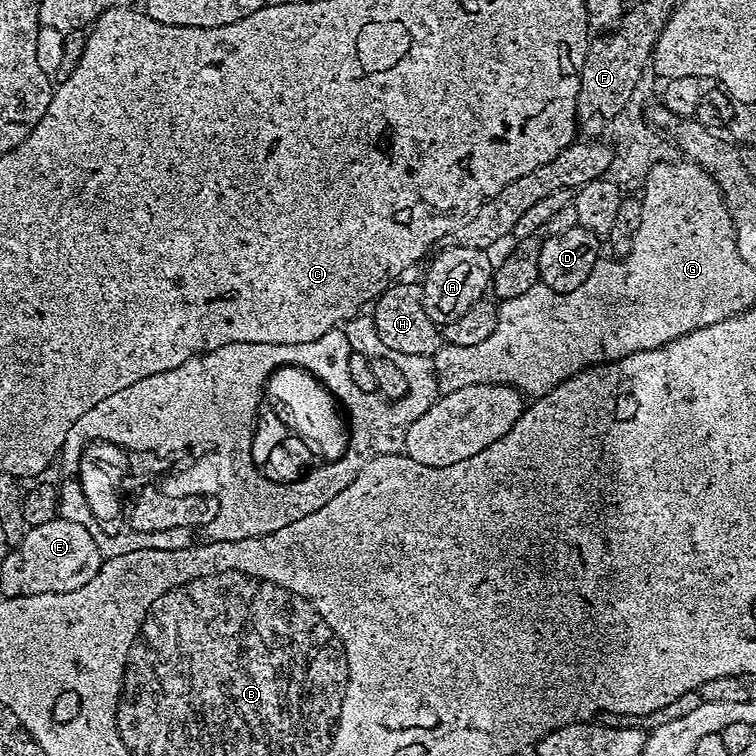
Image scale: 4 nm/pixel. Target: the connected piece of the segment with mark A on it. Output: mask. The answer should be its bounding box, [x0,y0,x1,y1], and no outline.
[420,247,493,326]

